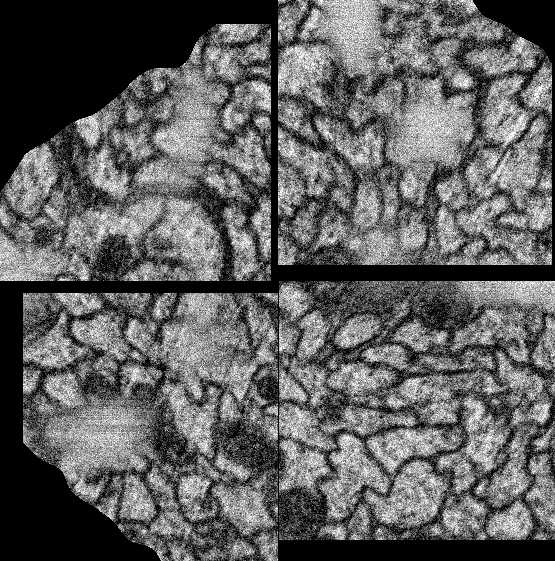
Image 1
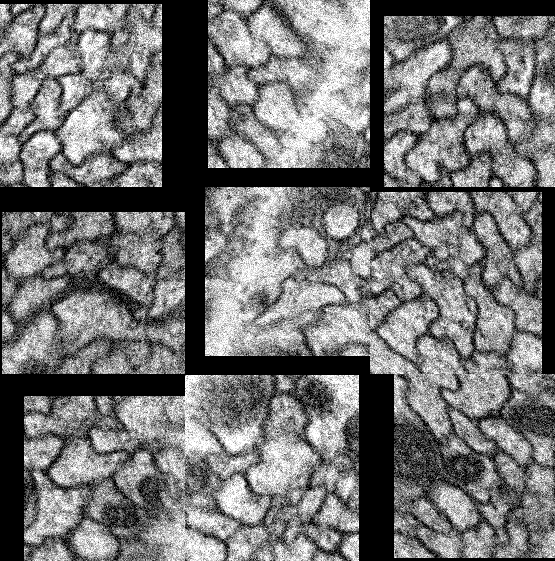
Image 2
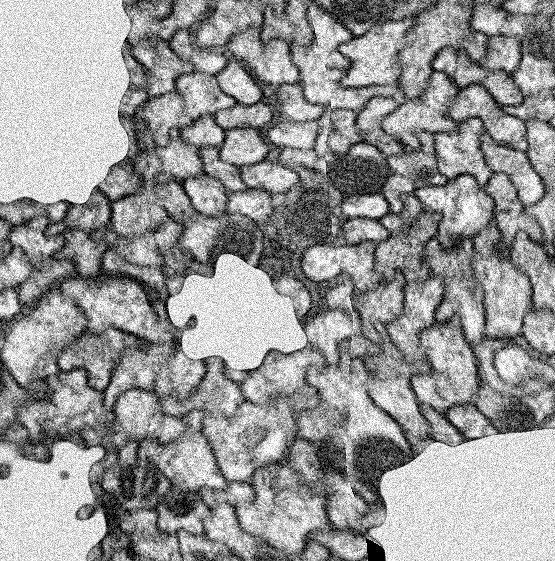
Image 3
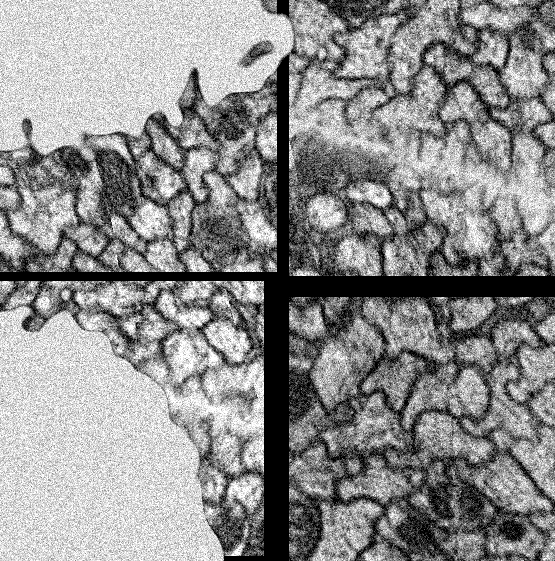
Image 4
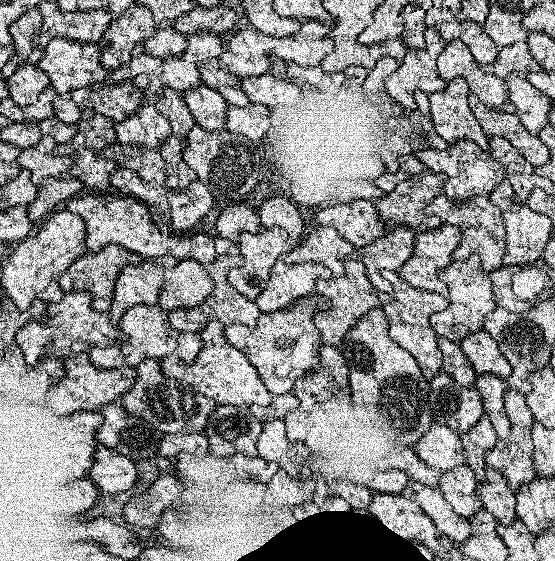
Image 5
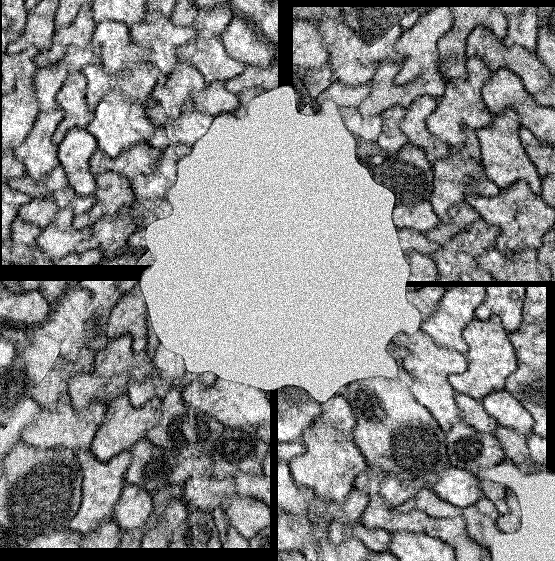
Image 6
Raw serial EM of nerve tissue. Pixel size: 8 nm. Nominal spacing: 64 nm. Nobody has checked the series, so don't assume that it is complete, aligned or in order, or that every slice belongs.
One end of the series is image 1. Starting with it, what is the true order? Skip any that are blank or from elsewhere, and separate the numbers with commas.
1, 2, 6, 5, 3, 4

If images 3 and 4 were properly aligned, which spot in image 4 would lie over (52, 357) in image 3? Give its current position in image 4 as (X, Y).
(355, 382)

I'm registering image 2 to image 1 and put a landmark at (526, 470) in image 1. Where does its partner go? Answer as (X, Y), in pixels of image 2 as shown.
(499, 304)

